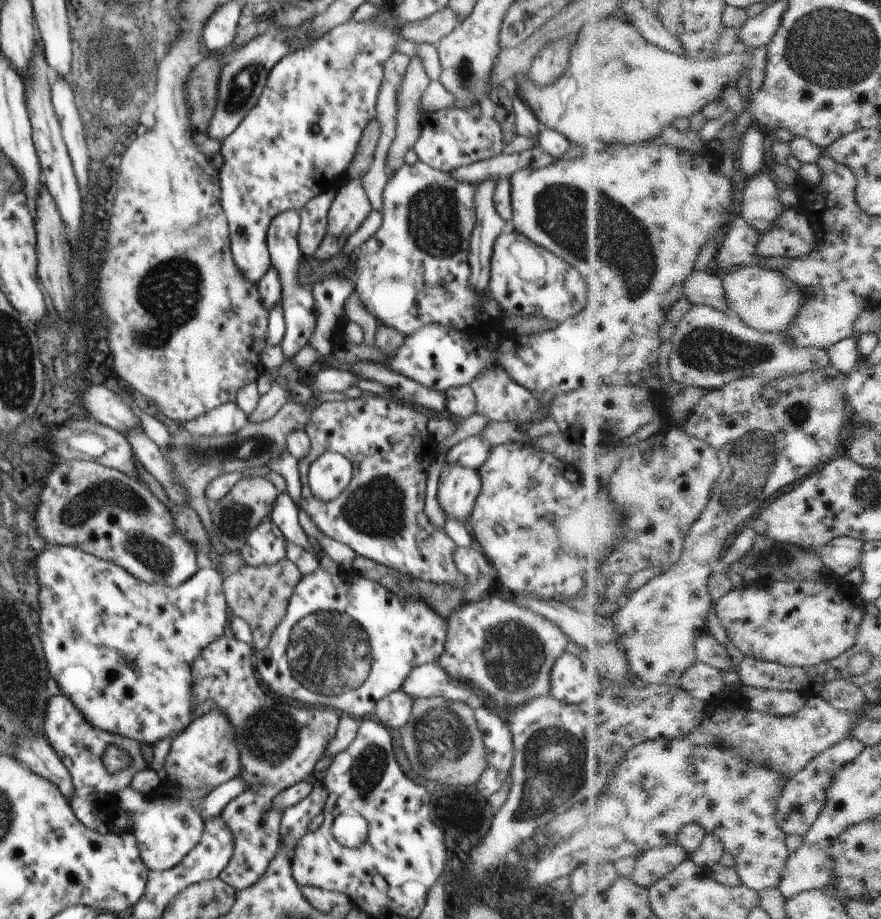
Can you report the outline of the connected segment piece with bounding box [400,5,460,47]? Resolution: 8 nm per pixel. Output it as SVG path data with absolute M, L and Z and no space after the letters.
M447 5L428 18L400 26L400 34L402 34L400 38L412 43L427 43L436 47L440 40L459 24L460 20L454 8Z

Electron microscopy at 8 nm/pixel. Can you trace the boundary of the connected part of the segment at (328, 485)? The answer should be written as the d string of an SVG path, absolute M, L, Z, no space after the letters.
M328 451L310 466L307 478L312 495L330 502L350 484L352 464L342 454Z

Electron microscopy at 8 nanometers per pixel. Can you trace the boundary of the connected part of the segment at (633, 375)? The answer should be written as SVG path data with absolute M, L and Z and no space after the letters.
M634 144L630 146L618 145L616 147L610 147L608 150L600 153L582 154L576 158L570 158L570 160L560 159L552 160L551 164L547 165L547 168L542 169L522 169L519 172L514 173L510 177L511 185L511 204L512 204L512 221L514 224L514 231L520 232L523 236L526 236L529 240L532 240L534 244L546 248L551 255L558 256L561 260L566 260L567 264L578 268L578 273L582 276L584 281L590 282L590 307L582 308L578 316L563 321L560 324L560 328L554 328L554 330L547 330L546 332L540 332L539 334L530 334L530 336L518 335L516 332L504 331L501 336L501 343L490 344L488 338L473 337L470 332L460 332L460 330L454 330L454 328L448 328L448 326L442 326L442 324L428 324L428 326L422 326L420 330L416 330L414 334L404 338L402 346L396 350L394 356L382 352L376 344L368 345L365 342L362 344L352 344L352 342L343 342L340 345L336 345L333 353L336 356L338 362L344 362L344 364L358 364L358 362L378 362L380 366L388 366L392 372L400 372L404 374L408 380L414 380L426 388L434 388L442 393L448 391L448 388L452 386L468 386L470 385L476 376L486 370L486 368L492 368L494 364L498 364L500 368L504 368L510 378L520 384L523 388L530 390L534 396L542 396L542 394L552 394L553 397L560 396L560 394L568 394L576 388L590 388L590 386L602 386L604 384L610 385L622 385L622 384L636 384L646 385L650 382L651 378L658 377L660 374L660 348L664 339L660 337L660 326L666 326L667 312L678 302L680 299L684 299L686 294L686 282L690 279L690 276L694 276L696 272L696 262L698 262L698 256L710 239L715 239L718 235L718 231L725 226L730 226L729 214L732 207L734 195L734 188L732 187L732 177L726 177L721 171L724 155L720 156L720 152L716 152L714 148L706 146L704 152L692 152L692 150L682 150L678 146L660 146L660 144Z

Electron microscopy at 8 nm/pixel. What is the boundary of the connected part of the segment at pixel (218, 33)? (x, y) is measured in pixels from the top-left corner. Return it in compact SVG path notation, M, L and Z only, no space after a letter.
M228 2L216 8L204 25L202 37L210 52L216 52L234 41L242 7L237 2Z

